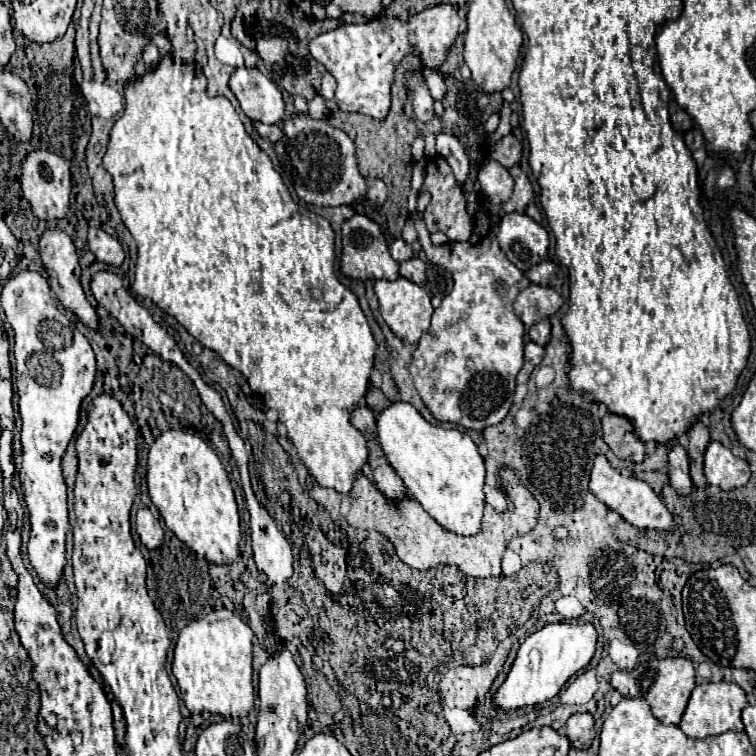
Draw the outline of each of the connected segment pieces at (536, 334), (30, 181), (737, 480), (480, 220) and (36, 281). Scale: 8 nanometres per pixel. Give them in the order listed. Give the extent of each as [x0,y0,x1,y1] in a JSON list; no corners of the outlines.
[[529,319,551,346],[21,149,71,219],[705,441,749,491],[409,159,529,431],[1,271,95,585]]

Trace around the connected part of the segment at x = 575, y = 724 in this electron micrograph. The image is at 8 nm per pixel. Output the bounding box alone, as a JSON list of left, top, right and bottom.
[565,713,595,749]

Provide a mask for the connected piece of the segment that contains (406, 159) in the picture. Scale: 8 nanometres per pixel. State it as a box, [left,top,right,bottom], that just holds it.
[327,55,423,237]

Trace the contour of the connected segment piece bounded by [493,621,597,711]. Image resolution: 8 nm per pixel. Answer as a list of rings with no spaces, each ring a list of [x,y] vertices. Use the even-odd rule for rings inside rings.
[[[573,621],[573,623],[549,623],[543,629],[527,635],[521,643],[517,659],[505,679],[505,683],[495,693],[493,703],[501,709],[517,709],[525,705],[537,705],[553,699],[561,687],[575,673],[583,671],[595,655],[597,645],[597,629],[589,621]]]

